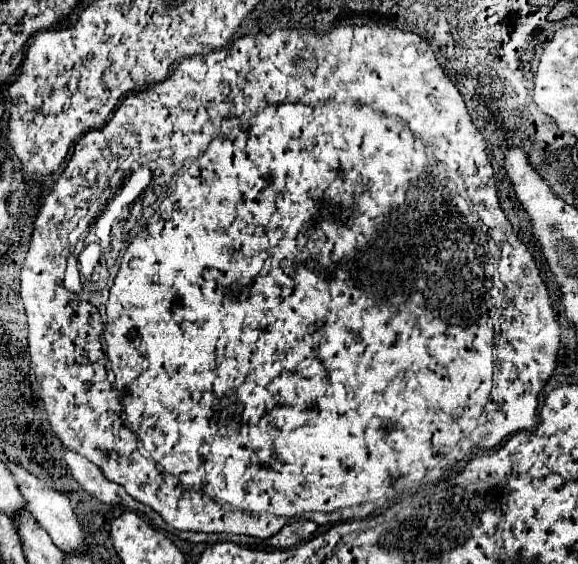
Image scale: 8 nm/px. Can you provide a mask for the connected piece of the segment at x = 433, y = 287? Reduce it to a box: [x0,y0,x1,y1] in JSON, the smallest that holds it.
[20,25,560,539]

